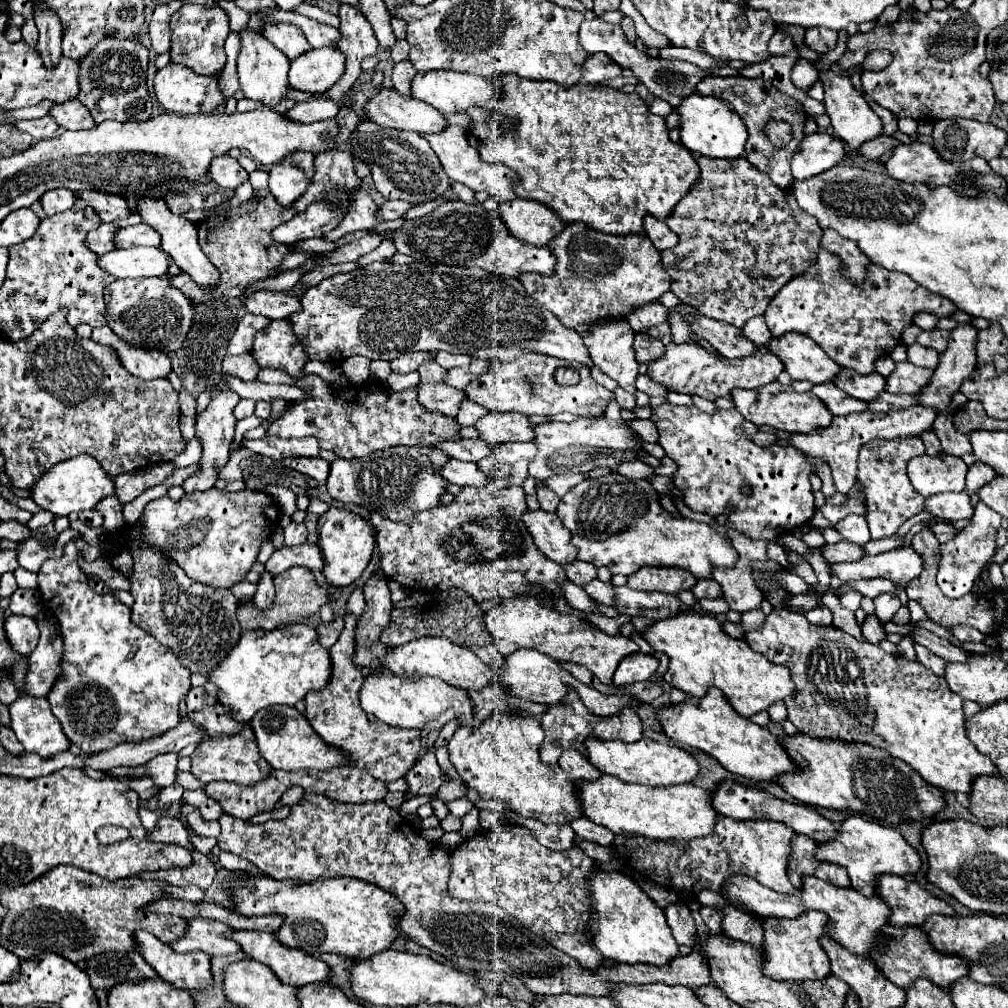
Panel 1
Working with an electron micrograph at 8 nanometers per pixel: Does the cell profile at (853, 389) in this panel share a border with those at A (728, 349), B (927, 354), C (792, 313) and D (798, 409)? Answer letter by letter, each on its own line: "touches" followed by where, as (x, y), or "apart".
A: apart
B: apart
C: touches (857, 371)
D: apart

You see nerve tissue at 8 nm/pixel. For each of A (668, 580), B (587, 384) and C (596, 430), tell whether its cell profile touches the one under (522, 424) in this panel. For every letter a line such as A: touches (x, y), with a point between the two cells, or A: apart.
A: apart
B: touches (507, 412)
C: touches (534, 433)

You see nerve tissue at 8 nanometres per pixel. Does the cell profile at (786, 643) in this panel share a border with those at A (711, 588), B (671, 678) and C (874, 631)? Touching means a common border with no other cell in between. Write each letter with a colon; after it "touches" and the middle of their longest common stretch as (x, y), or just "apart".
A: apart
B: touches (775, 663)
C: touches (872, 643)

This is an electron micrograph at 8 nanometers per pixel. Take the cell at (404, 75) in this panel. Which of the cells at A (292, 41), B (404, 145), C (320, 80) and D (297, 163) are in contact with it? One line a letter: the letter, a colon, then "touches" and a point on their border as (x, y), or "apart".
A: apart
B: apart
C: apart
D: apart

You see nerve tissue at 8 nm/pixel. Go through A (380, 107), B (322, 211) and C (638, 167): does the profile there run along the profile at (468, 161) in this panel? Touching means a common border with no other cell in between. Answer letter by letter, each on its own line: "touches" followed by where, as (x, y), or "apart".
A: touches (435, 132)
B: apart
C: touches (494, 163)

